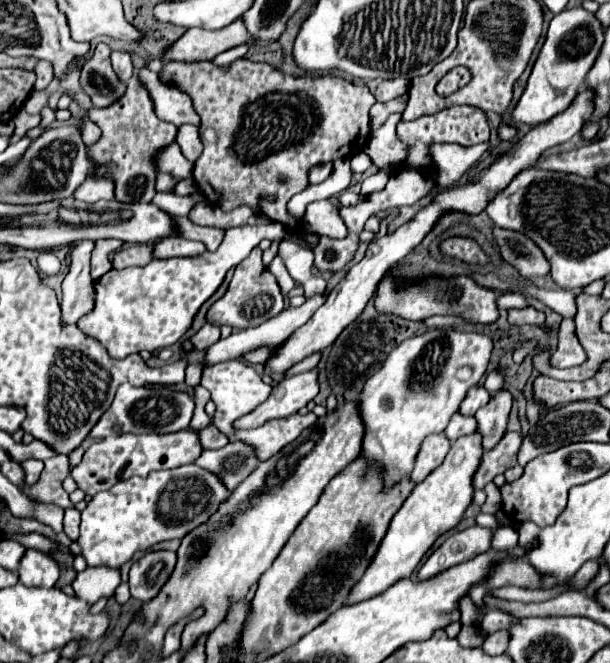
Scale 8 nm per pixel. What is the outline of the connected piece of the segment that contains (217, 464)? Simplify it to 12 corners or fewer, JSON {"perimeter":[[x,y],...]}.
{"perimeter":[[243,444],[205,450],[195,464],[235,490],[259,462]]}

